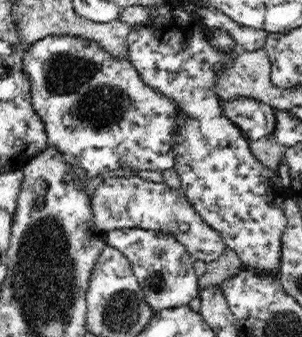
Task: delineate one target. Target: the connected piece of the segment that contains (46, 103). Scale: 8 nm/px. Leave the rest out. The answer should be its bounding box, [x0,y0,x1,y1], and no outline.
[22,35,178,178]

